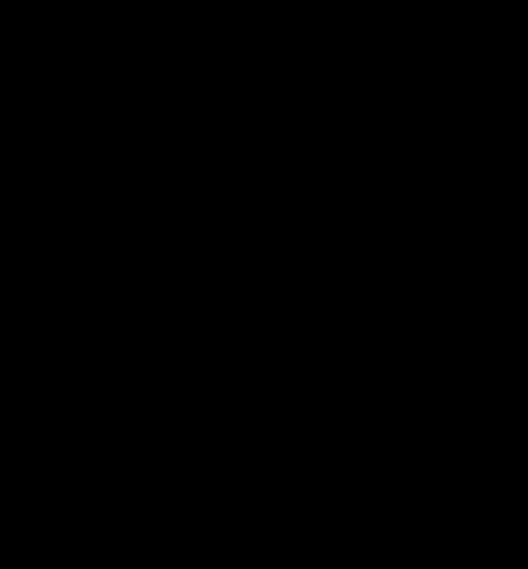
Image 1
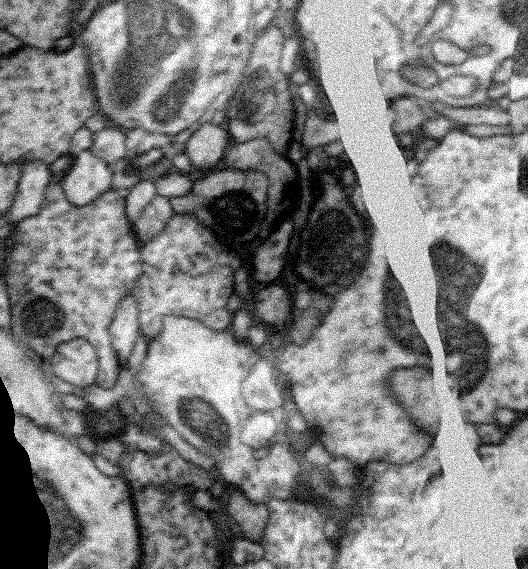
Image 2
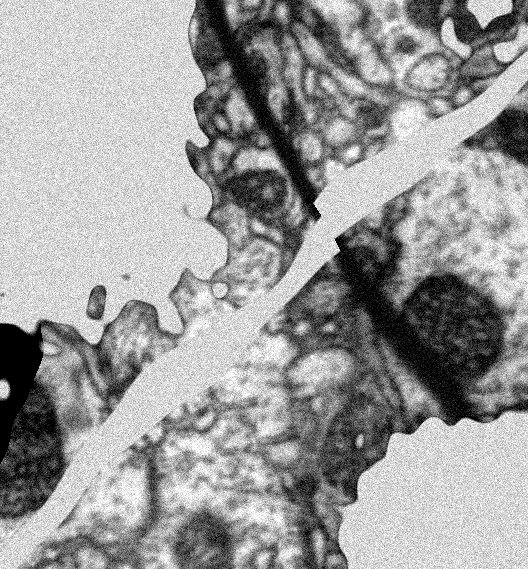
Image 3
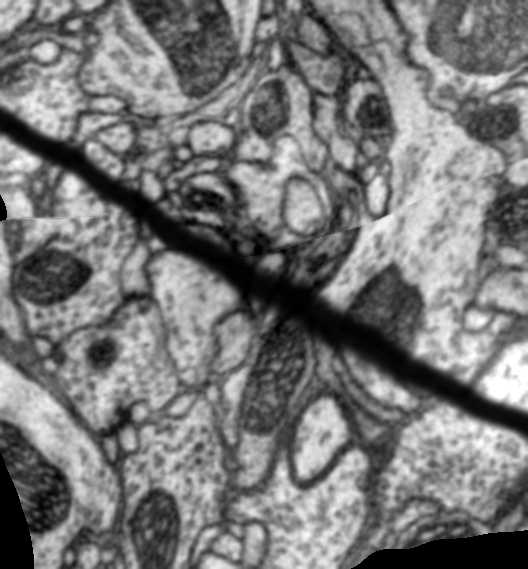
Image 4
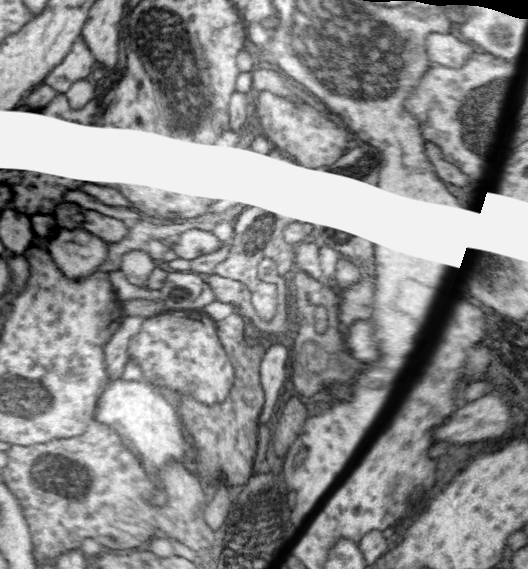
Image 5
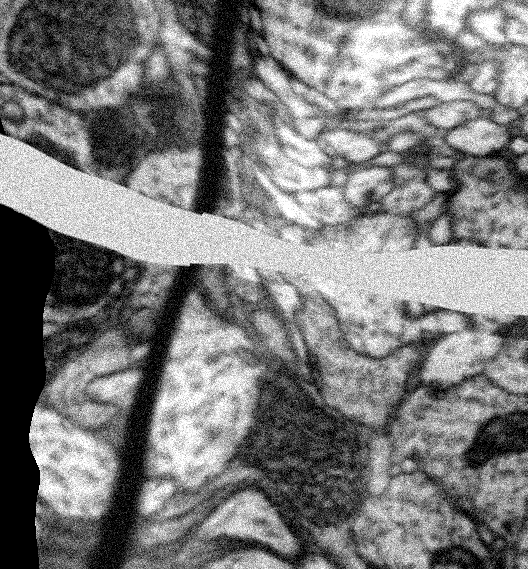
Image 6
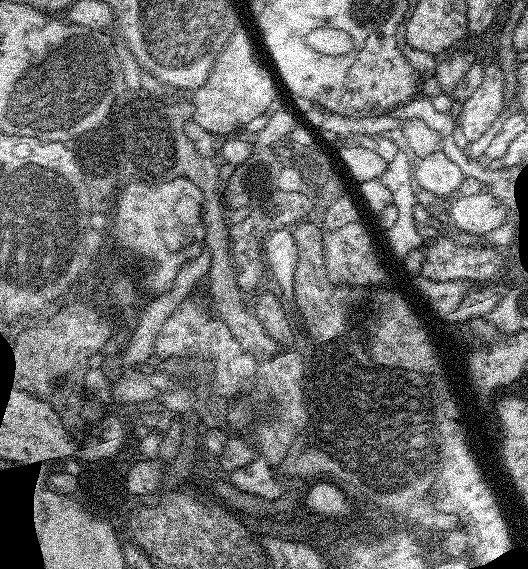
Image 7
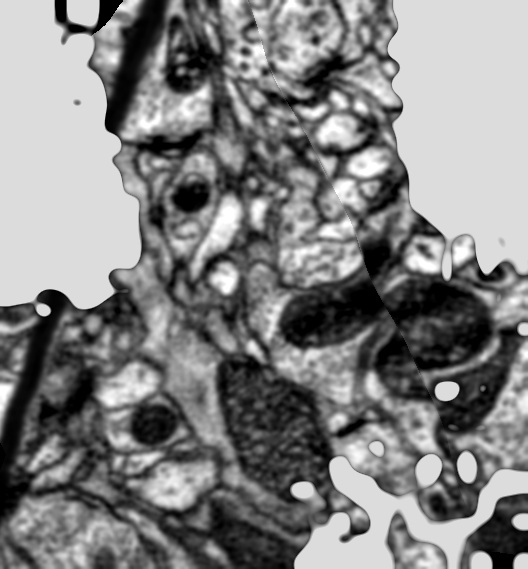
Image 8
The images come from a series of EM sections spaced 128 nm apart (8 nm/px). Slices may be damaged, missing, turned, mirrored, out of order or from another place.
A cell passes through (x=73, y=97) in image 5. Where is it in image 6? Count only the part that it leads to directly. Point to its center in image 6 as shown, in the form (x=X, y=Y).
(x=468, y=41)

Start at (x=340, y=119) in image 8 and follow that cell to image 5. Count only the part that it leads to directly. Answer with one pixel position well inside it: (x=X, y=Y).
(x=196, y=243)

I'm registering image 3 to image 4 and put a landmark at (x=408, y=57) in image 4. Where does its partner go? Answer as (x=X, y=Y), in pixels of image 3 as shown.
(x=387, y=41)

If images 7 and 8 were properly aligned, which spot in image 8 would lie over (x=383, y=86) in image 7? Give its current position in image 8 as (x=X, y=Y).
(x=318, y=44)

